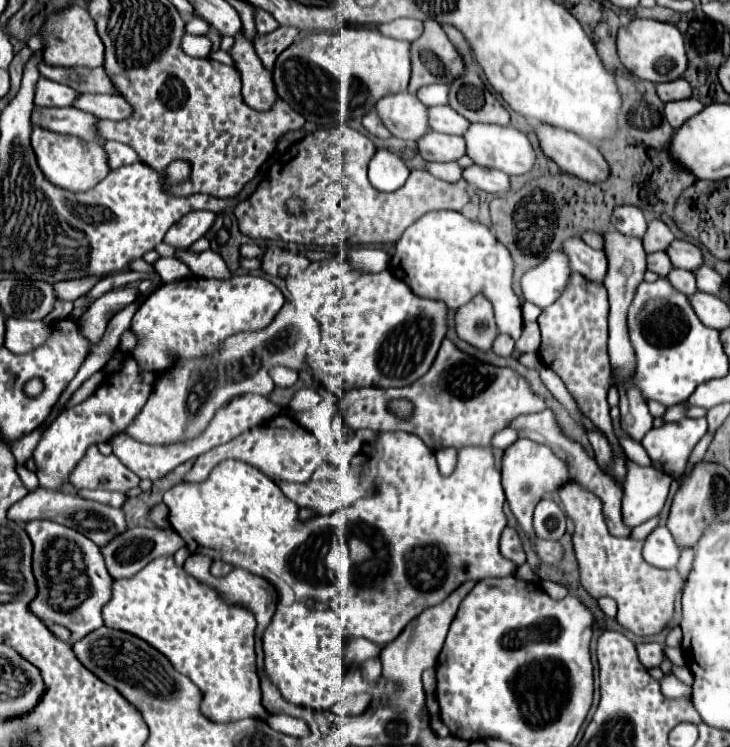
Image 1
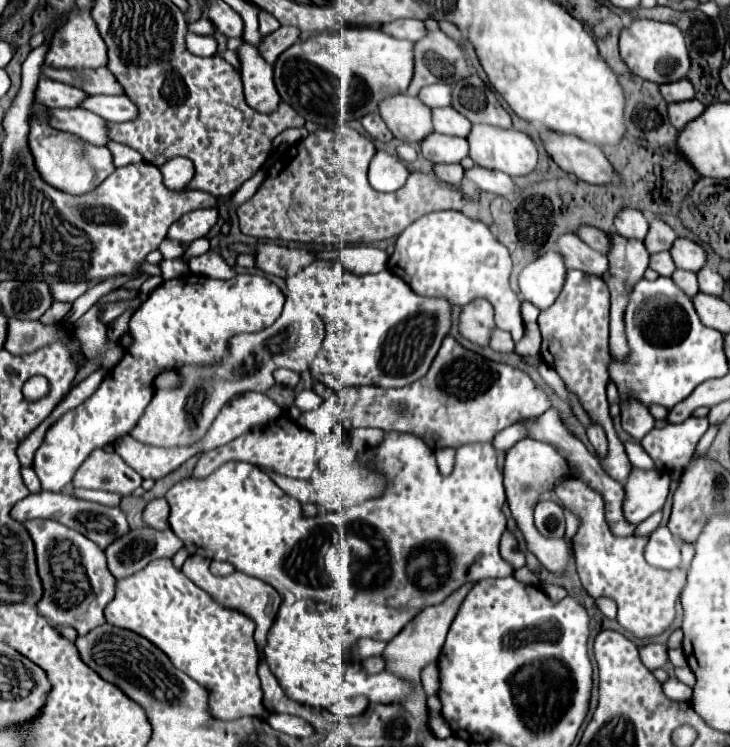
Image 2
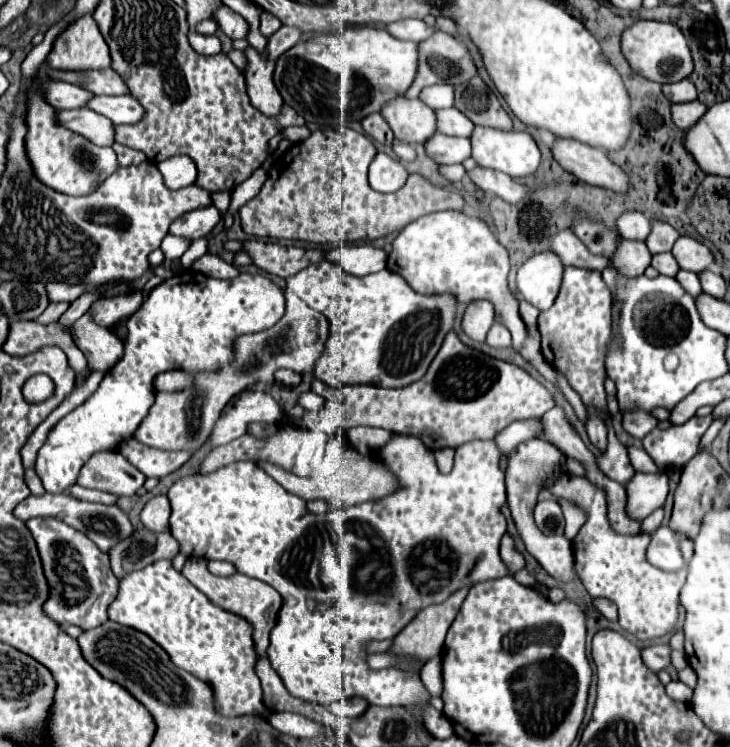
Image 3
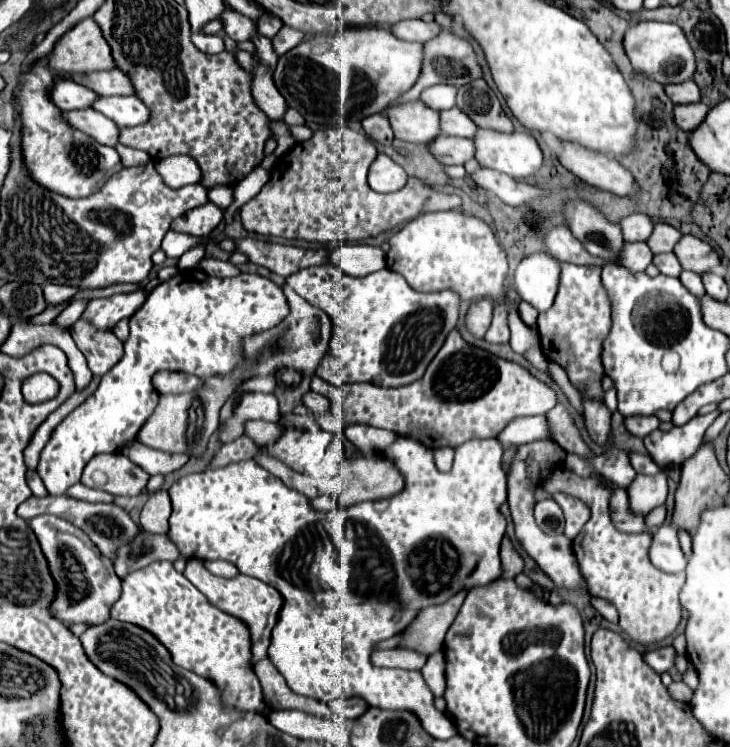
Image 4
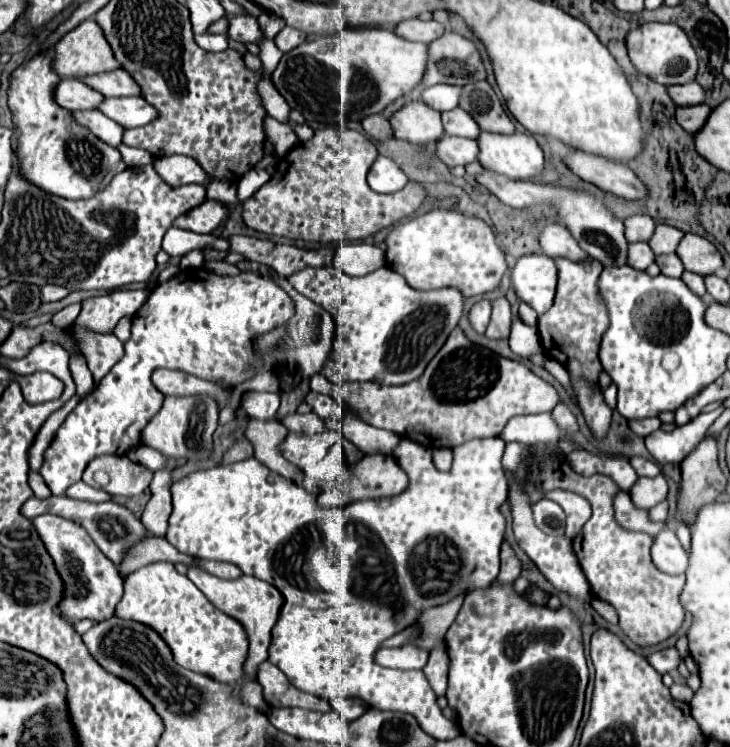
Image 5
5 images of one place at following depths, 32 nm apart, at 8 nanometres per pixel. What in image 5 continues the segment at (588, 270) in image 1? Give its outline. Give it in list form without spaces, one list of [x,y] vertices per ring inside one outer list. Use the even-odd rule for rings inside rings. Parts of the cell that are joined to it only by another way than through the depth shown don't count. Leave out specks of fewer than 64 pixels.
[[[552,224],[544,228],[544,232],[540,234],[540,244],[542,244],[542,252],[548,256],[568,258],[572,262],[594,260],[580,248],[580,244],[572,238],[568,228],[564,228],[562,224]]]

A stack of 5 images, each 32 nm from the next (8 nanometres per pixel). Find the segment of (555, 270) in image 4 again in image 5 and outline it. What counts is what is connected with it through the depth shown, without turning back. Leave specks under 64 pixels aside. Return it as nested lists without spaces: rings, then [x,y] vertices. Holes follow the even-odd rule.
[[[546,254],[522,256],[512,270],[512,286],[518,298],[530,304],[538,314],[544,314],[556,294],[558,266]]]

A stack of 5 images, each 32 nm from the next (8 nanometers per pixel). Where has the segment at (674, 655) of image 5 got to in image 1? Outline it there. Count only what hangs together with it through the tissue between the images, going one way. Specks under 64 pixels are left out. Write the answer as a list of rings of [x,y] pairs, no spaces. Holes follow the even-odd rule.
[[[656,642],[638,644],[638,646],[636,646],[636,650],[638,650],[638,656],[640,656],[640,662],[642,662],[646,668],[660,666],[660,662],[664,660],[662,646],[660,646],[660,644],[656,644]]]

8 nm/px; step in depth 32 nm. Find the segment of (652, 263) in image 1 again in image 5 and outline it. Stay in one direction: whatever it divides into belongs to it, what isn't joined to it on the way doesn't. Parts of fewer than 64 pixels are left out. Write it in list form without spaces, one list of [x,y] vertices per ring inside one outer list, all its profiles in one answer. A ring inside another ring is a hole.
[[[668,254],[668,256],[656,256],[656,264],[662,270],[664,276],[672,276],[672,278],[680,278],[684,272],[684,266],[680,262],[680,258],[676,254]]]

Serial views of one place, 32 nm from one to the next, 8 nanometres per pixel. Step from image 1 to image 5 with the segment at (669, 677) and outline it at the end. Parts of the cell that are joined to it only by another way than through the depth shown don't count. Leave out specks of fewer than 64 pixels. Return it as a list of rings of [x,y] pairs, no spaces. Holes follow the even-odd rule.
[[[672,684],[670,694],[672,694],[672,698],[676,698],[680,702],[690,702],[694,696],[694,692],[686,684]]]

